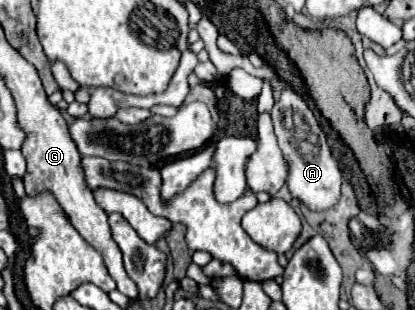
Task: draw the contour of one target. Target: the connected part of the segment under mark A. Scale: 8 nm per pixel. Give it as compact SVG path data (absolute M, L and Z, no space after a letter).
M286 86L280 100L274 104L272 120L278 136L278 146L290 166L288 180L286 180L290 194L312 212L324 212L336 206L340 200L342 172L338 168L338 162L330 154L326 134L322 132L314 112L308 108L304 98L296 94L290 86Z

